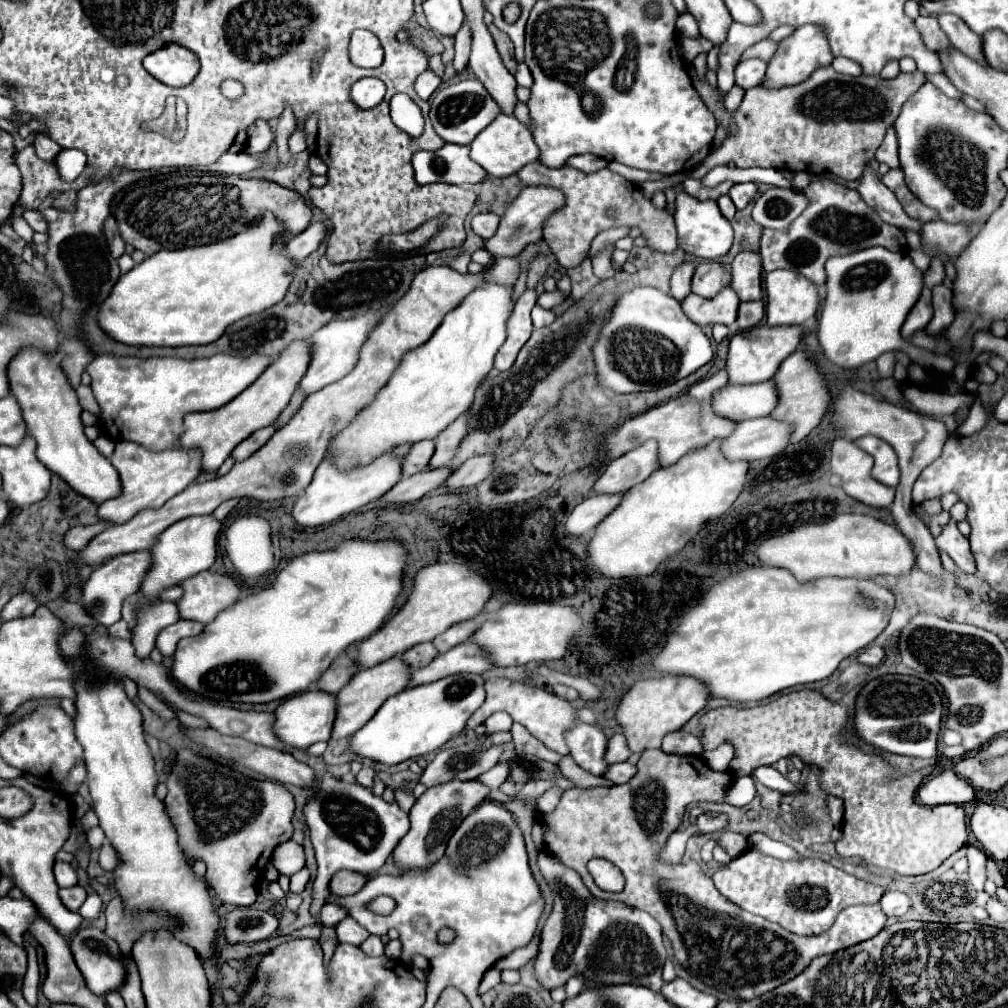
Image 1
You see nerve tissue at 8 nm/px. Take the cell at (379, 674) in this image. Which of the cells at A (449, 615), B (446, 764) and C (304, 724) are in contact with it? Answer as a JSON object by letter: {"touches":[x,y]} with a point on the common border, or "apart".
{"A":{"touches":[379,663]},"B":"apart","C":{"touches":[335,716]}}

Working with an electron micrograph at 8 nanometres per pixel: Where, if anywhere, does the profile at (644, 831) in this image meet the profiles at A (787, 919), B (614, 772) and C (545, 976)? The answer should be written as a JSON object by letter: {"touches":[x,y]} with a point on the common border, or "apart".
{"A":{"touches":[776,922]},"B":{"touches":[630,778]},"C":{"touches":[602,898]}}

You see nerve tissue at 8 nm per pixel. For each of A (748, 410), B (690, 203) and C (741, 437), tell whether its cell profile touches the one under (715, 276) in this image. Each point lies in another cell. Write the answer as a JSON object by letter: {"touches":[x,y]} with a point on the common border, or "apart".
{"A":"apart","B":{"touches":[711,259]},"C":"apart"}

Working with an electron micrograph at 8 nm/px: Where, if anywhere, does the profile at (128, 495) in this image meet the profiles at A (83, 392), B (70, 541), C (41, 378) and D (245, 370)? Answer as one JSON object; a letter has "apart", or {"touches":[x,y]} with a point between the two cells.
{"A":"apart","B":{"touches":[103,521]},"C":{"touches":[119,482]},"D":{"touches":[143,445]}}

